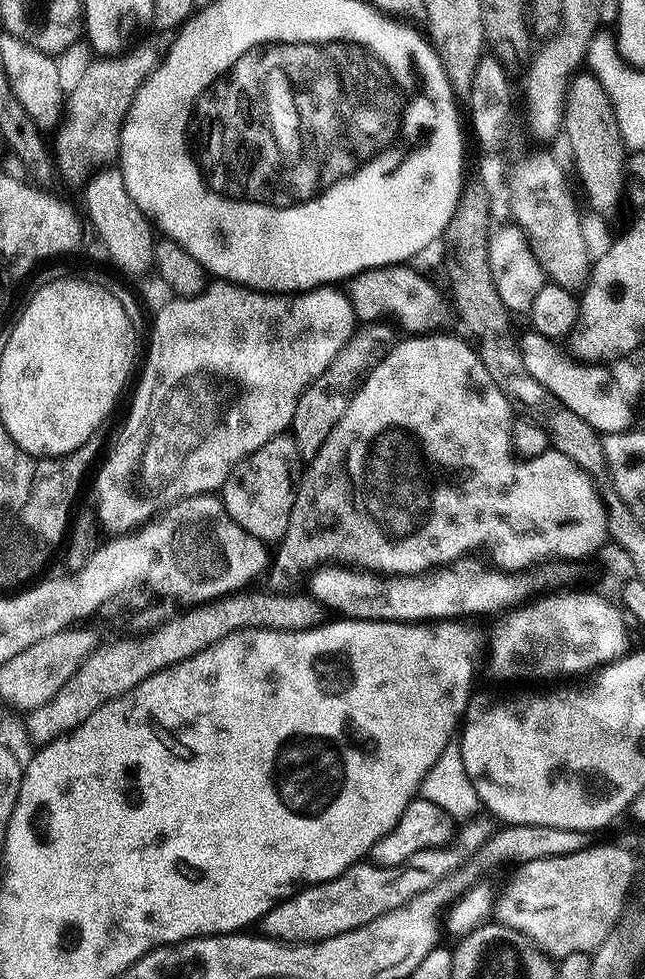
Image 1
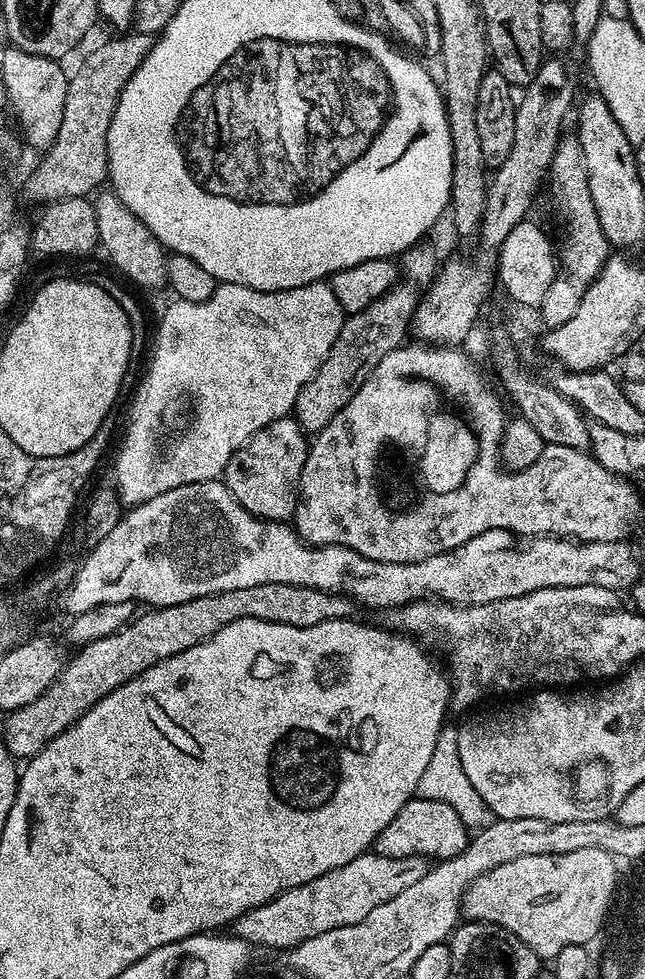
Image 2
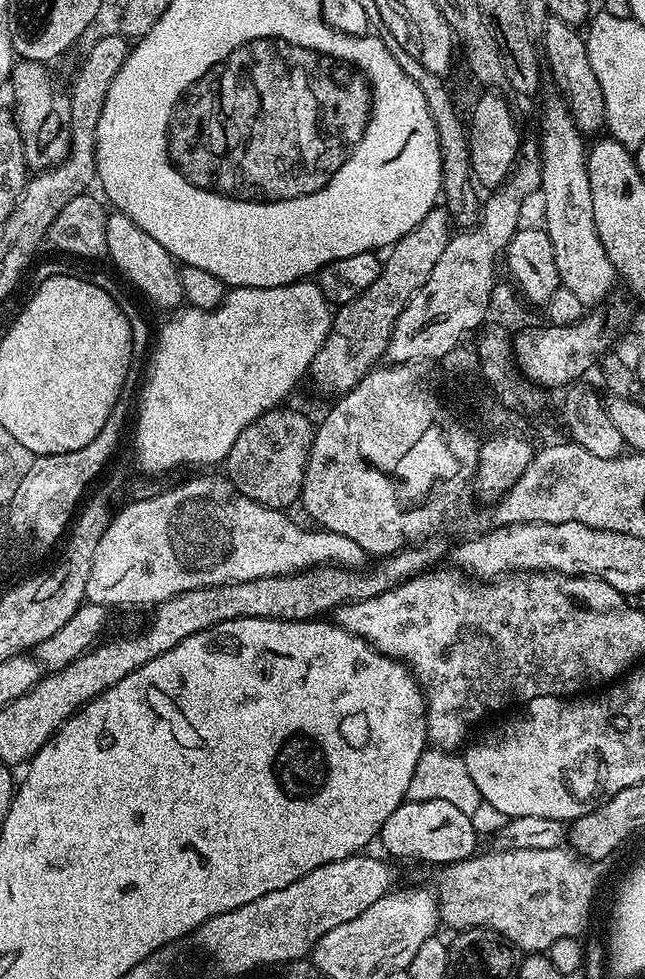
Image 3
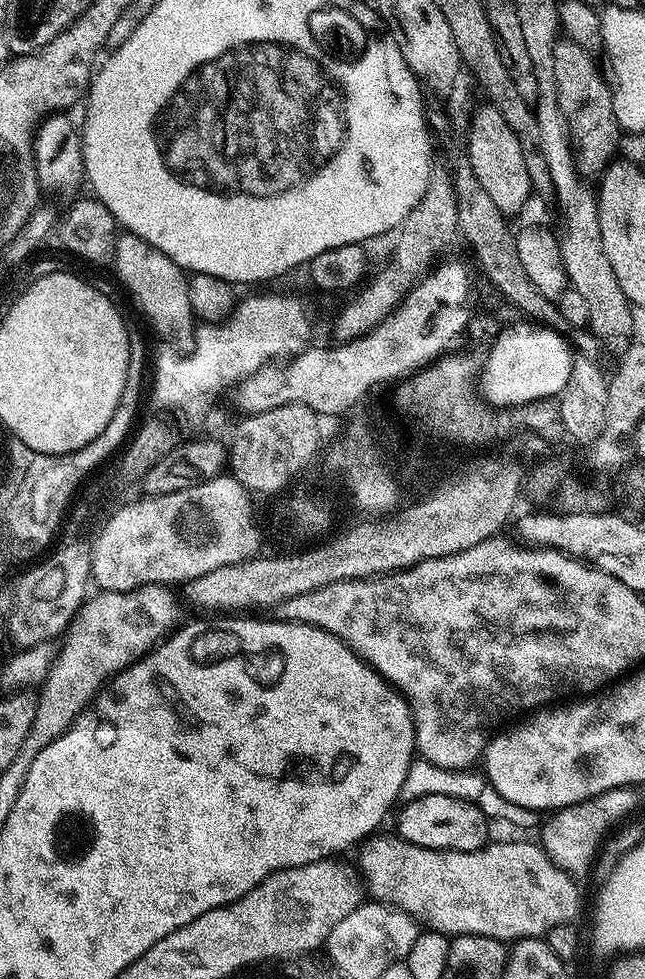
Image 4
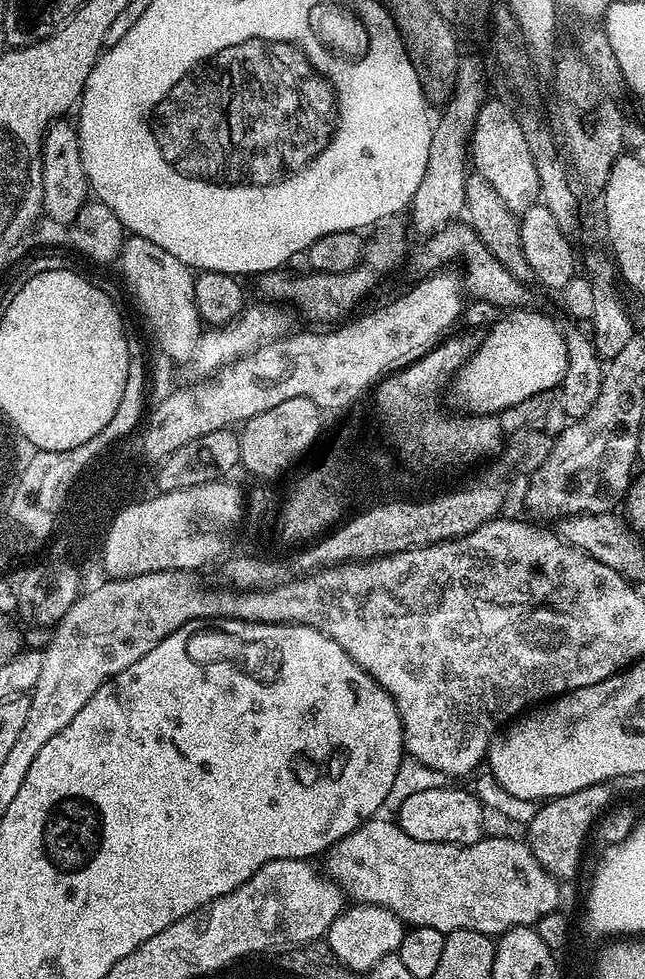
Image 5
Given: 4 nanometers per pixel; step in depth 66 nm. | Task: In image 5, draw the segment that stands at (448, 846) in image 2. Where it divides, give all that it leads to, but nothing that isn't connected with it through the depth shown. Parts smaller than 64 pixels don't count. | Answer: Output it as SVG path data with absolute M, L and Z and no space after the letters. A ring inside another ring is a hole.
M441 786L430 790L421 790L406 798L398 809L400 829L410 838L418 838L418 842L434 842L435 844L458 844L467 846L477 844L485 835L484 815L486 809L471 791L463 792L460 788Z

